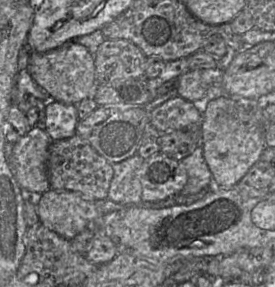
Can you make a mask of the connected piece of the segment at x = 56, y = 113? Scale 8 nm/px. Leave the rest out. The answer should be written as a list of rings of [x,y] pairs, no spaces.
[[[49,101],[45,108],[45,130],[52,141],[72,137],[78,124],[77,106]]]

